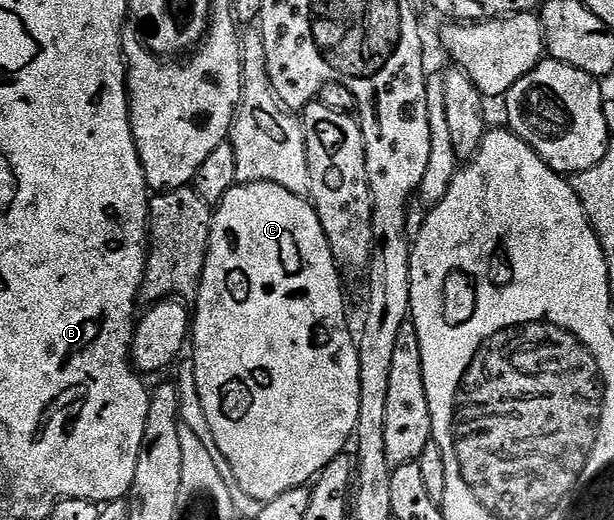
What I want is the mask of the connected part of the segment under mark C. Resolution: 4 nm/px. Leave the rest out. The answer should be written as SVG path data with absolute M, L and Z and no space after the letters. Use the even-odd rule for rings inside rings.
M268 181L267 183L251 183L250 185L242 185L240 183L233 186L233 189L227 193L223 200L216 202L215 212L213 215L212 237L209 240L209 254L205 260L205 270L201 276L201 284L199 286L199 296L196 298L197 309L195 305L195 328L191 333L191 341L195 346L197 344L197 393L201 396L201 409L205 412L205 421L209 424L209 429L213 432L213 441L217 444L216 452L225 456L225 461L229 464L229 469L233 472L232 480L237 480L236 488L246 493L251 500L256 503L264 503L266 501L274 501L279 499L283 494L290 493L293 489L299 489L308 486L310 482L316 478L318 473L323 471L323 467L327 467L327 463L331 463L346 448L345 445L350 444L351 438L357 432L357 420L359 419L359 355L357 354L358 342L355 340L355 333L349 330L349 317L345 314L345 293L341 290L341 273L339 262L333 257L333 252L329 246L327 235L323 231L323 227L319 223L319 215L313 210L312 204L302 194L287 191L287 187L279 187L275 183Z

